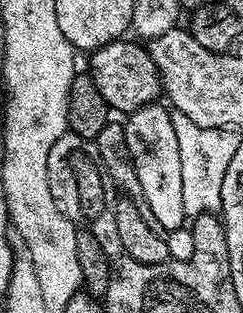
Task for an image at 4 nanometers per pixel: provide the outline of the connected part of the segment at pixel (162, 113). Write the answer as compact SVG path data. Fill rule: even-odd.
M160 102L149 103L132 112L124 120L127 149L143 185L143 197L149 206L152 222L162 232L168 233L186 226L183 209L183 176L179 162L179 141L175 138L175 125L171 125L171 111Z

